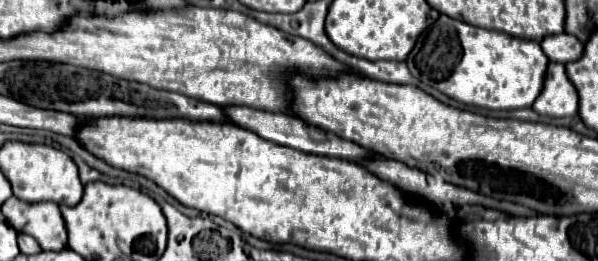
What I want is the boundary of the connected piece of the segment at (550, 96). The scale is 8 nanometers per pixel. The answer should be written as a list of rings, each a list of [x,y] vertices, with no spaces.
[[[550,63],[548,65],[542,93],[536,97],[532,109],[536,113],[548,115],[548,117],[572,117],[572,115],[576,115],[576,111],[578,111],[578,93],[574,89],[574,85],[570,83],[570,79],[566,77],[566,69],[564,69],[562,63]]]

